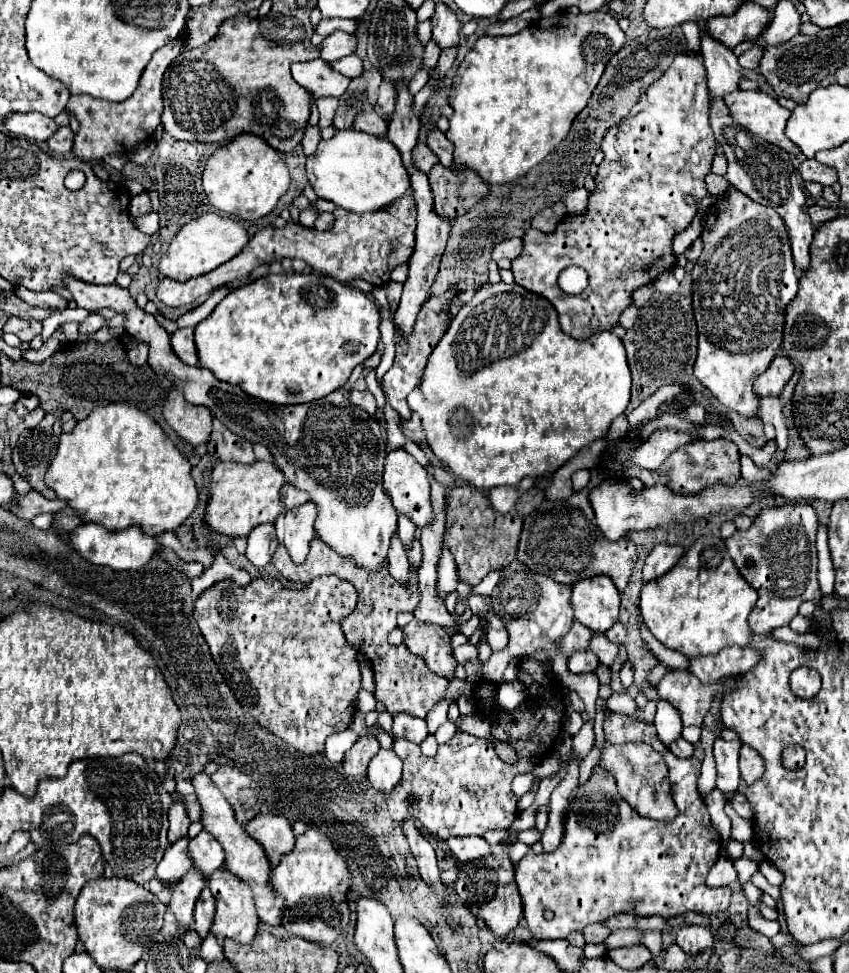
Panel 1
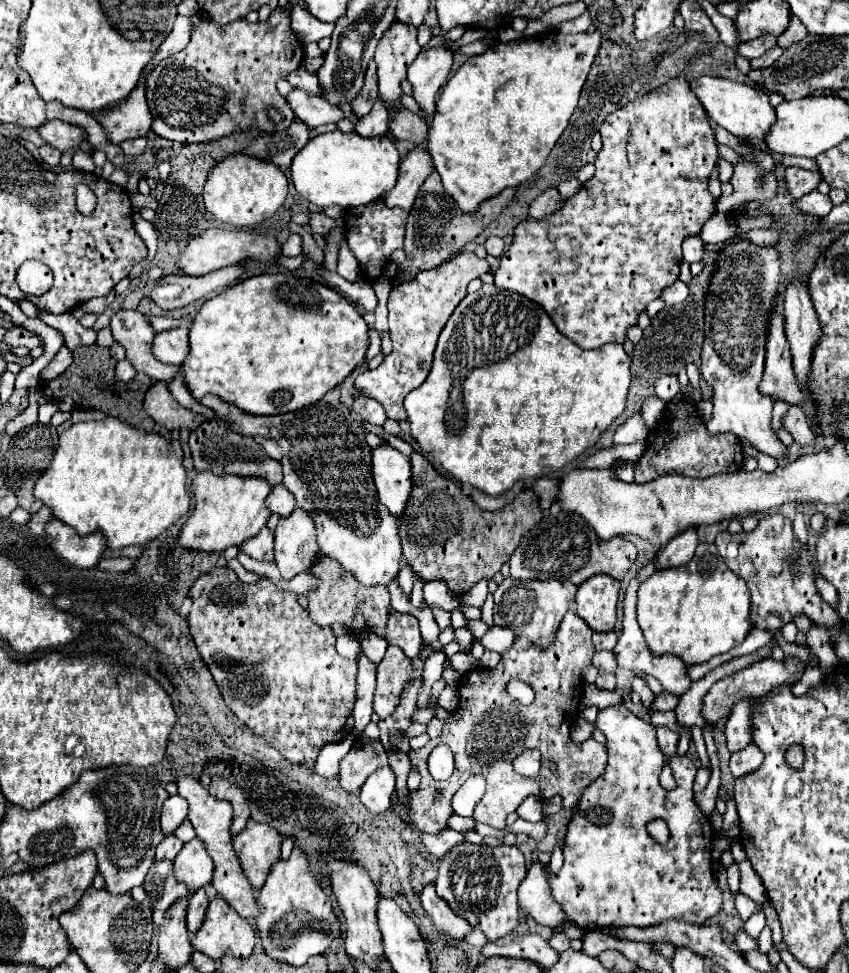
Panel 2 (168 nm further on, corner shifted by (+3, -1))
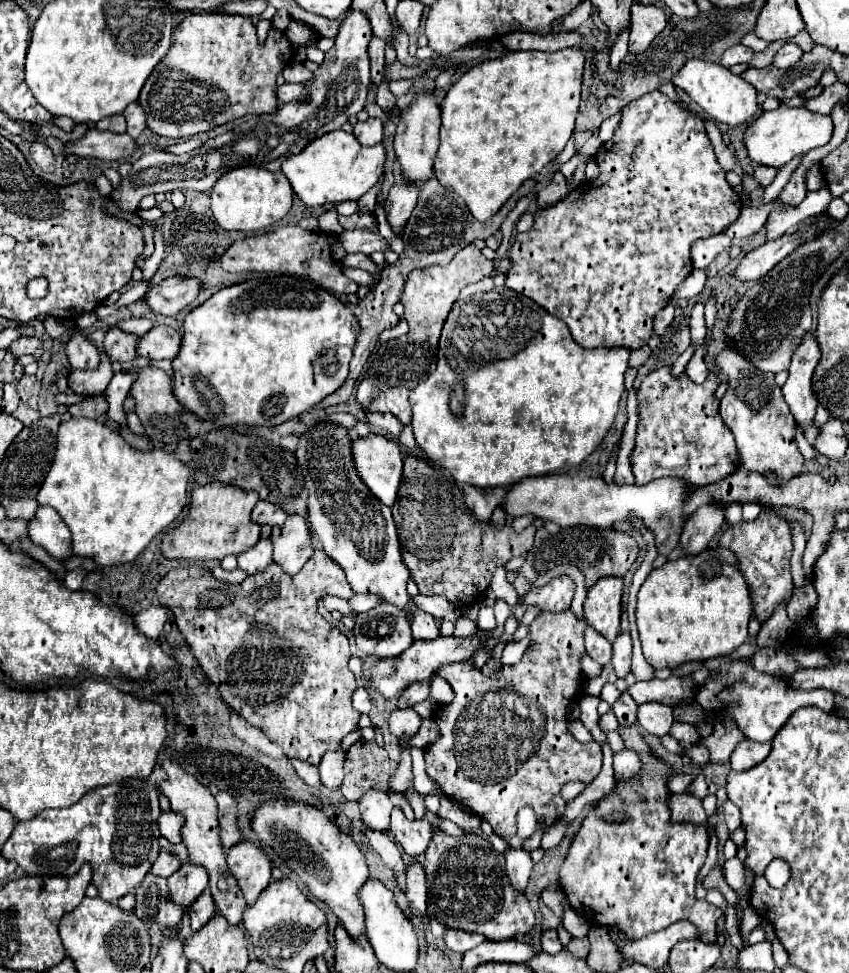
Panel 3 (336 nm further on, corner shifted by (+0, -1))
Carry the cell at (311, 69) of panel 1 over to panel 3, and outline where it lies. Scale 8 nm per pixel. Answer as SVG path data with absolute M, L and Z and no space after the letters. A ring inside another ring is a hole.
M291 62L283 68L285 82L305 82L311 78L311 72L301 62Z

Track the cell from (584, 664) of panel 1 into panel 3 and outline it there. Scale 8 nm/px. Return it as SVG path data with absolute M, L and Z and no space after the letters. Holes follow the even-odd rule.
M629 632L619 634L617 640L613 642L613 662L611 662L619 678L625 678L631 670L631 650L633 650L631 634Z

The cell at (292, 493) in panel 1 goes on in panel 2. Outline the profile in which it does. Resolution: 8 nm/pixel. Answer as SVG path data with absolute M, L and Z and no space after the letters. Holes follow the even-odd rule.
M278 484L276 488L272 488L270 496L266 498L266 506L268 506L268 510L272 510L280 516L288 516L296 508L296 502L292 498L292 492L286 490L284 484Z

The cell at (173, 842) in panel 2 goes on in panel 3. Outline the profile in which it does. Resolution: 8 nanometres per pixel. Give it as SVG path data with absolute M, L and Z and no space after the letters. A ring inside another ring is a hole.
M161 850L161 854L159 854L159 858L155 860L155 864L153 864L153 868L151 868L151 874L157 874L157 876L161 876L161 878L169 878L171 874L175 874L177 870L179 870L179 858L175 858L175 856L171 856L171 854L167 854L165 850Z

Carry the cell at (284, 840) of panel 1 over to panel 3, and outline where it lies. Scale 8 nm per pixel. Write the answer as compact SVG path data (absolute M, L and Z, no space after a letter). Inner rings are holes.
M239 842L227 850L227 866L237 880L247 906L253 906L271 880L269 858L253 842Z

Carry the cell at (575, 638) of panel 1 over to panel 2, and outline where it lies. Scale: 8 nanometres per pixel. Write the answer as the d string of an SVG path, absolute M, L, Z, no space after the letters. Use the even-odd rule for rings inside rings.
M568 612L560 624L560 634L556 642L546 652L536 650L524 638L516 638L514 646L502 654L502 660L496 668L476 668L462 676L458 692L460 706L452 716L452 722L444 724L442 736L432 739L420 750L410 750L408 758L414 770L420 774L418 790L410 792L406 802L400 796L392 796L392 814L404 820L404 824L420 834L438 834L448 828L452 816L452 796L472 774L482 774L486 780L486 792L476 806L476 822L488 824L502 830L506 826L506 816L514 812L522 800L534 794L540 800L548 800L556 794L562 798L562 808L574 808L582 790L594 782L606 768L606 748L594 738L588 738L584 744L570 742L570 726L576 720L578 700L580 700L580 674L590 666L594 654L592 630L578 618L576 612ZM522 678L522 682L536 682L536 698L530 706L514 702L504 686L508 680ZM436 742L444 742L454 752L456 768L446 782L436 782L428 772L428 756ZM536 748L542 754L540 774L526 778L514 772L512 760L520 752ZM550 762L556 762L556 770L550 770Z

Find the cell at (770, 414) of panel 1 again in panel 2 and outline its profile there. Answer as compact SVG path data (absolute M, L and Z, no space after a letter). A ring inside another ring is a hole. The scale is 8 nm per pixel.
M790 406L786 416L782 418L782 428L788 430L794 438L796 444L800 446L810 446L814 442L814 432L810 428L810 424L806 422L806 416L804 412L800 410L800 406Z

